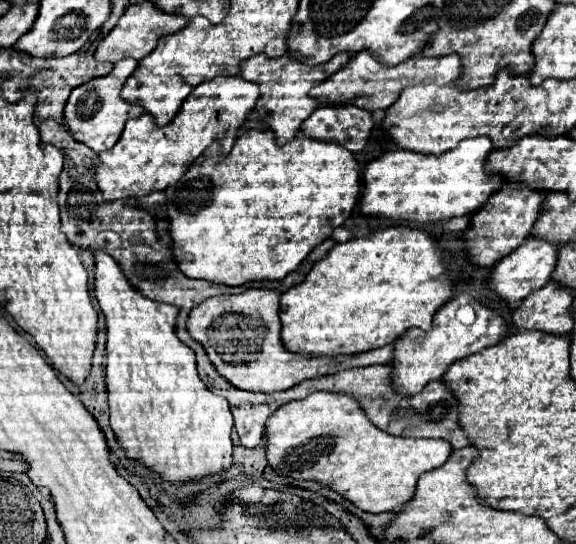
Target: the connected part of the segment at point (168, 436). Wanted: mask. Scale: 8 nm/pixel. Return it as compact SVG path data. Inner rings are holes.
M95 253L95 299L107 321L107 367L105 381L111 409L111 429L125 457L151 469L173 485L201 481L207 475L223 473L233 465L231 429L233 415L225 397L213 395L197 375L195 353L175 335L177 307L143 297L119 271L107 253Z

